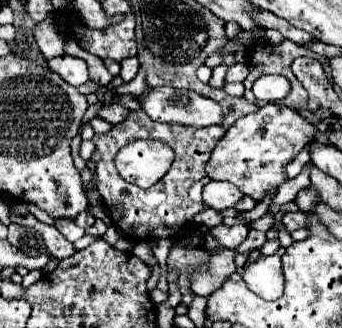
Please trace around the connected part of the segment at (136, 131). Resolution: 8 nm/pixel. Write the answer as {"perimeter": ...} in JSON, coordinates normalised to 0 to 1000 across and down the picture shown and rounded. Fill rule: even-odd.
{"perimeter":[[[398,332],[398,338],[380,338],[374,357],[351,381],[333,381],[316,405],[269,418],[281,454],[263,485],[281,497],[281,515],[275,515],[281,521],[281,570],[298,601],[298,619],[316,637],[327,680],[345,692],[345,704],[374,735],[392,735],[392,741],[409,741],[427,729],[433,729],[433,741],[456,735],[456,729],[503,735],[503,759],[491,777],[491,814],[509,814],[526,826],[520,869],[532,887],[538,930],[556,930],[556,918],[567,912],[567,893],[556,887],[550,832],[579,820],[608,790],[608,771],[591,753],[556,759],[556,753],[532,747],[532,723],[561,698],[567,655],[596,637],[596,625],[556,613],[550,576],[561,558],[602,540],[602,497],[620,473],[620,454],[632,448],[632,436],[649,424],[655,405],[661,399],[643,381],[585,393],[585,387],[550,387],[550,381],[526,381],[526,375],[450,375],[415,332]],[[392,424],[468,424],[468,430],[491,436],[515,466],[503,515],[439,576],[409,576],[409,570],[380,564],[351,546],[345,521],[333,521],[333,473],[345,466],[351,448],[363,448],[368,436],[380,436]]]}

